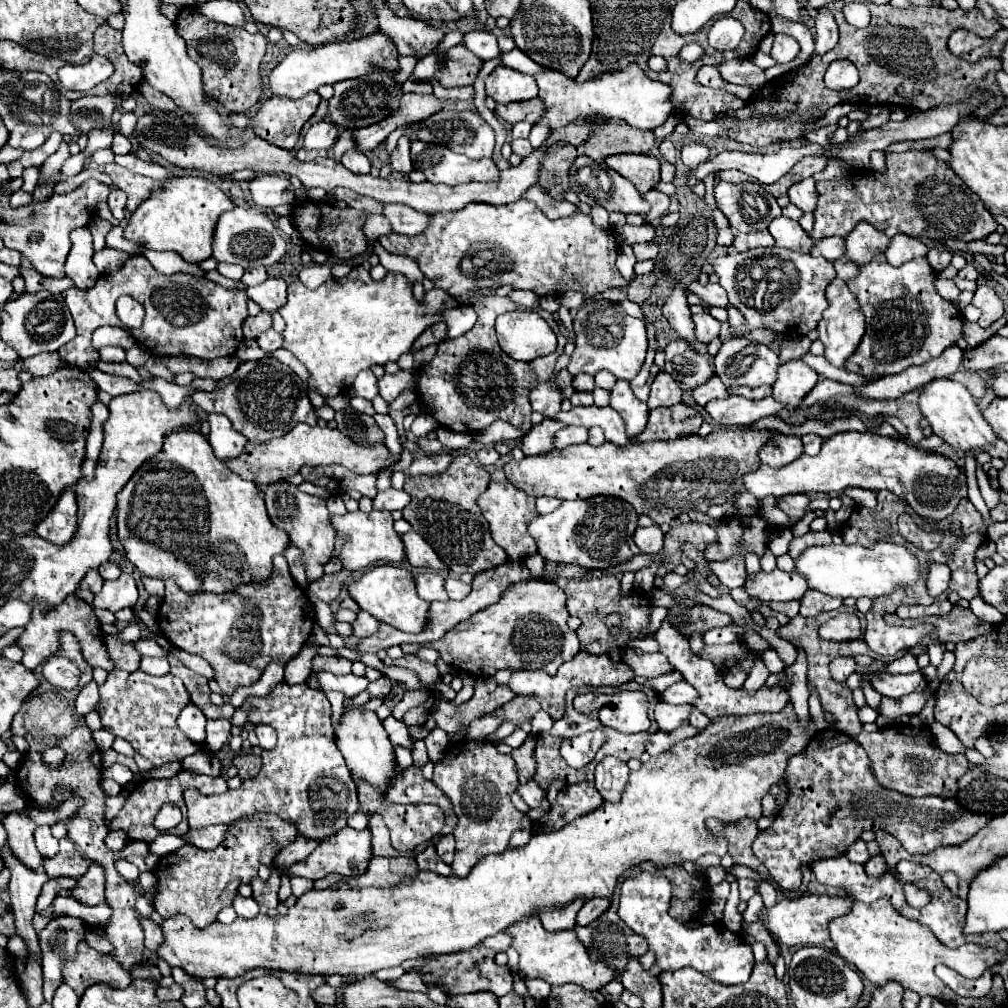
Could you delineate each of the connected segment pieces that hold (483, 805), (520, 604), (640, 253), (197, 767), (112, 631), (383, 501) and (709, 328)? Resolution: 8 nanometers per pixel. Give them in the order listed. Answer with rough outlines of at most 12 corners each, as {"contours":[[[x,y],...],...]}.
{"contours":[[[450,745],[432,781],[450,797],[454,875],[506,851],[532,821],[510,799],[514,759]],[[543,579],[432,643],[458,673],[554,675],[580,651]],[[654,243],[632,245],[636,261],[656,259],[658,245]],[[198,751],[184,757],[186,771],[218,776],[223,771],[216,754]],[[102,625],[114,667],[136,671],[134,643],[118,641],[116,625]],[[398,489],[380,491],[374,509],[394,511],[410,503],[410,495]],[[710,313],[692,315],[696,337],[710,343],[718,337],[720,321]]]}

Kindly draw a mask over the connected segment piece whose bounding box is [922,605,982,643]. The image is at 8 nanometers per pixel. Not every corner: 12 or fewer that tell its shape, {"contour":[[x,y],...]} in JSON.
{"contour":[[960,605],[922,621],[938,627],[940,643],[972,641],[982,621]]}

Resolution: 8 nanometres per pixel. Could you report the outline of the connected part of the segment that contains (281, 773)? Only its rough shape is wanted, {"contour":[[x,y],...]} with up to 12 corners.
{"contour":[[278,683],[278,745],[236,791],[186,791],[192,829],[274,813],[324,839],[358,813],[330,701]]}

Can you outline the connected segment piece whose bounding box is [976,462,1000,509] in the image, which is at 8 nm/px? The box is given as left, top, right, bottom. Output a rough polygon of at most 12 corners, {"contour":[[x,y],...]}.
{"contour":[[976,463],[976,477],[981,495],[989,509],[1000,503],[990,486],[982,465]]}

